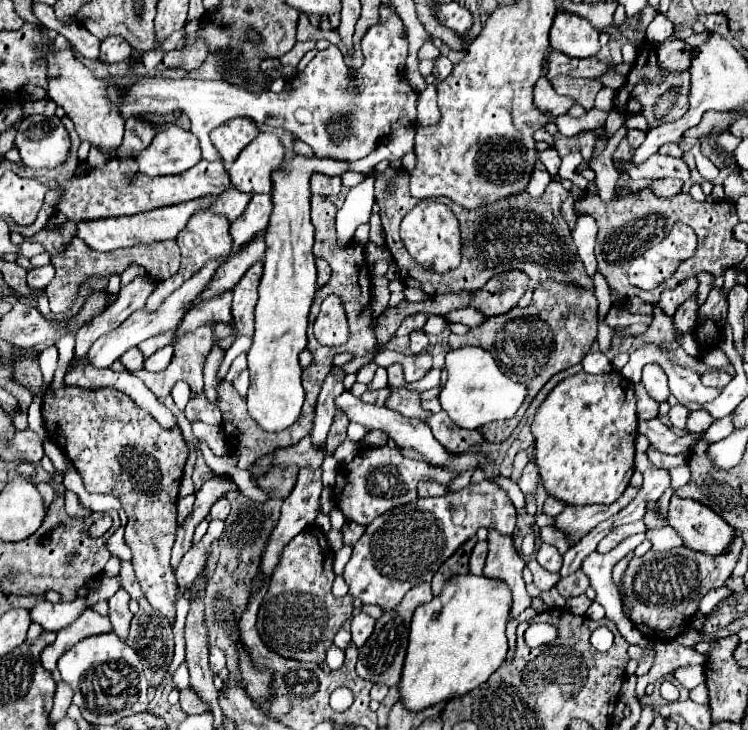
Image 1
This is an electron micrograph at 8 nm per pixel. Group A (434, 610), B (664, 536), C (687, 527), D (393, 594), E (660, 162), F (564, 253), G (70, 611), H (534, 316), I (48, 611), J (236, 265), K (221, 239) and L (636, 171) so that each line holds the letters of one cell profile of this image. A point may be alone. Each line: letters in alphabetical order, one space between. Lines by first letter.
A
B
C
D
E L
F
G I
H
J
K

